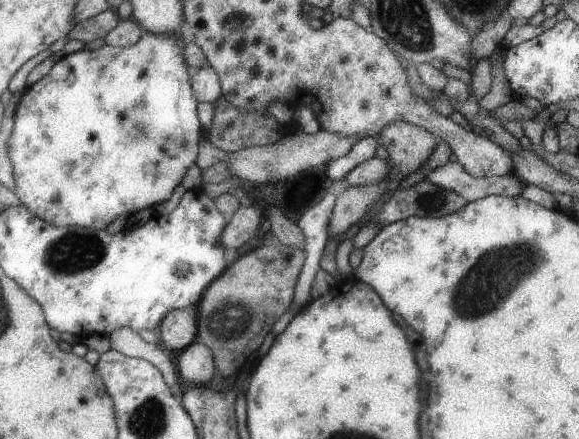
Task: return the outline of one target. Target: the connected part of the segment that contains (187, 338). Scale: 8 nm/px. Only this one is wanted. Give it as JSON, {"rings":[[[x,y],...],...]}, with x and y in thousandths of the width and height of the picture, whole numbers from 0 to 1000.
{"rings":[[[302,704],[275,743],[275,770],[295,800],[314,800],[337,777],[340,756],[339,704]]]}

